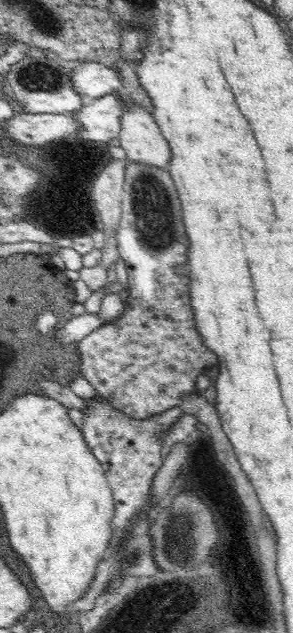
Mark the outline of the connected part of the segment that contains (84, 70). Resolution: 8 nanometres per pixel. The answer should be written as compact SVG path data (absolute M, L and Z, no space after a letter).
M82 60L75 63L71 79L73 89L86 101L123 90L119 73L100 62Z

